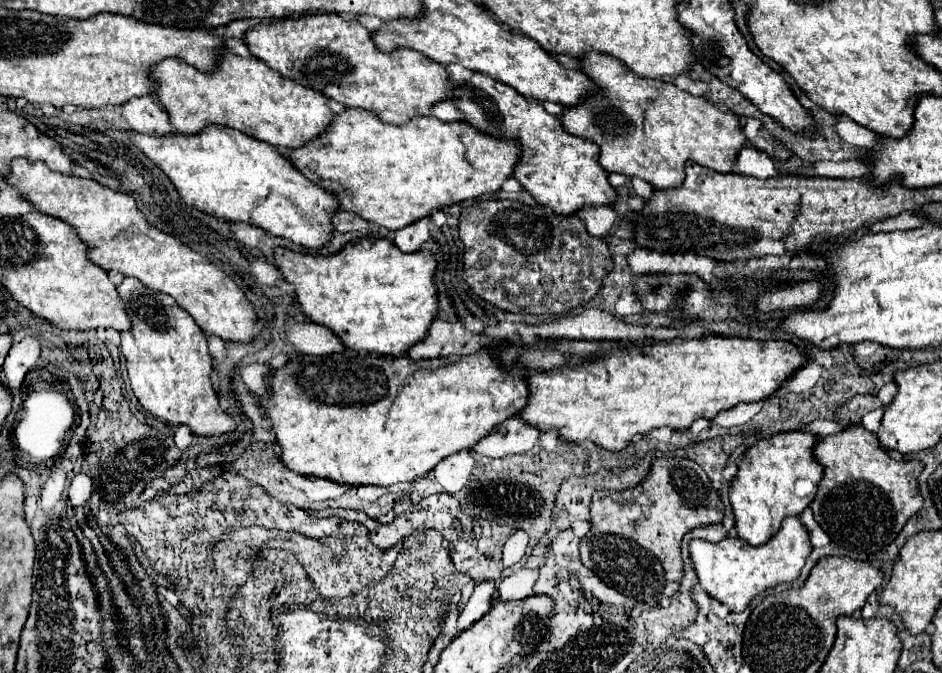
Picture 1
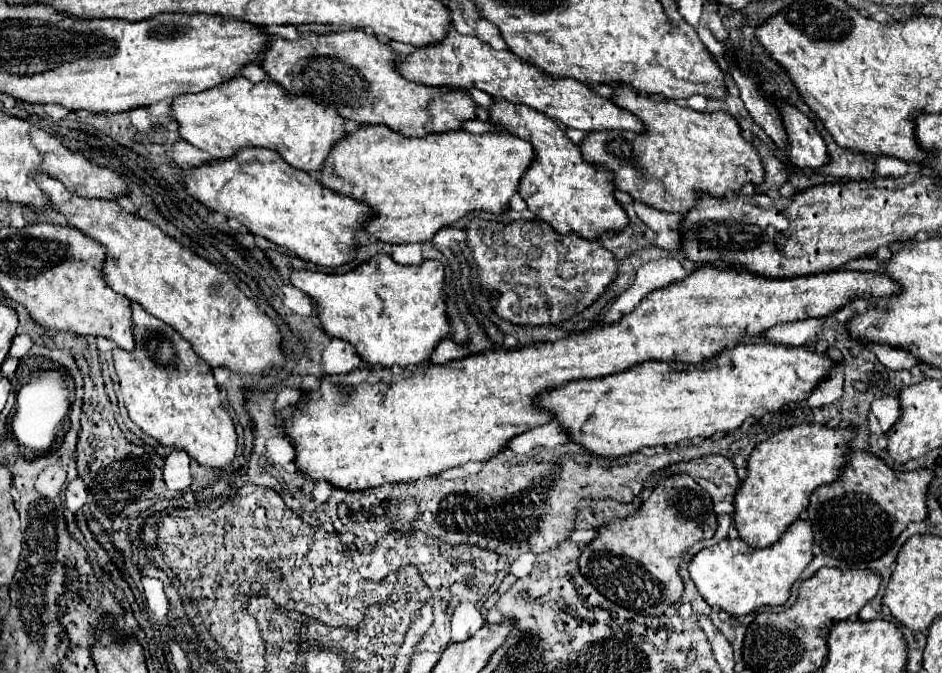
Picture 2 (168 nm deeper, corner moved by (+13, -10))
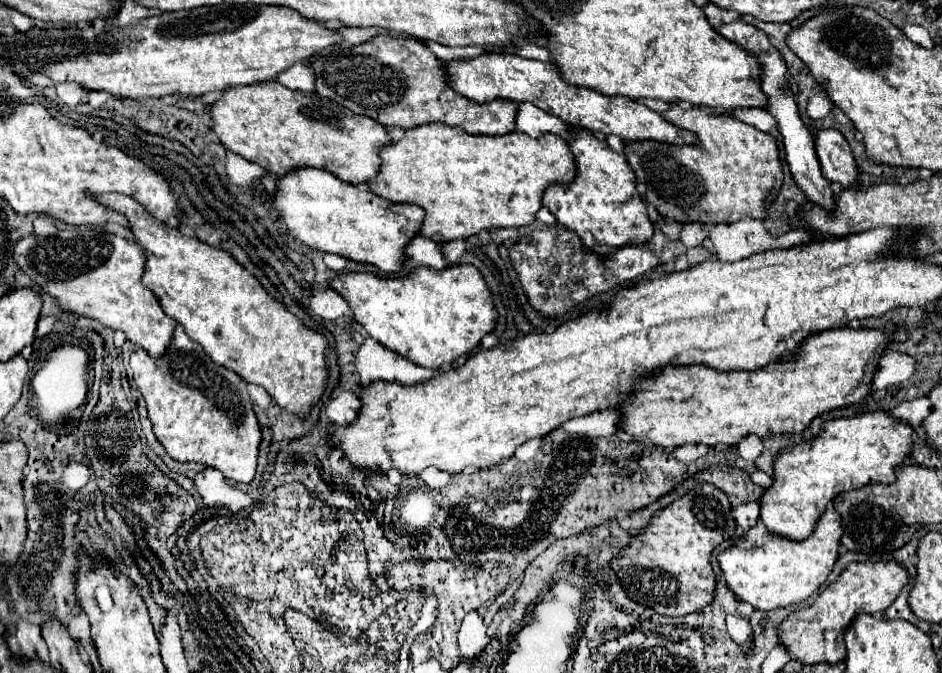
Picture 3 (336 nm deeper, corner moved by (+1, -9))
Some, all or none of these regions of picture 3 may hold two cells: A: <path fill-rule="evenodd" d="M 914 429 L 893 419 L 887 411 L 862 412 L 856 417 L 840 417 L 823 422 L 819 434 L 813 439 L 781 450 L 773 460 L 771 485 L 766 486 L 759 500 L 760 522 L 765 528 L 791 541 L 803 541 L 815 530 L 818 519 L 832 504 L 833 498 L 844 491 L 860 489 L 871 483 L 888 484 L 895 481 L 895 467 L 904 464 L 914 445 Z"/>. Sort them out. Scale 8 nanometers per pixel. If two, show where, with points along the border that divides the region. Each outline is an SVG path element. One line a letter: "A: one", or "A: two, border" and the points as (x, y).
A: one

